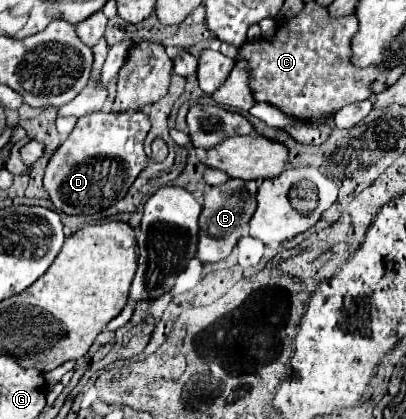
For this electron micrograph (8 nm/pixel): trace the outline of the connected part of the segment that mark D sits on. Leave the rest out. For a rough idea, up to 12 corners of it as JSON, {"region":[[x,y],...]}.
{"region":[[92,112],[56,148],[56,210],[96,214],[148,164],[150,122]]}

